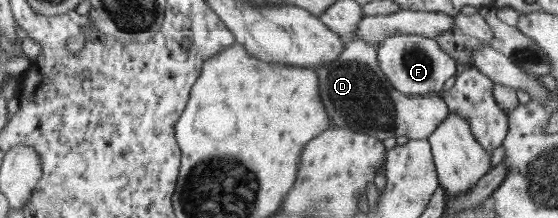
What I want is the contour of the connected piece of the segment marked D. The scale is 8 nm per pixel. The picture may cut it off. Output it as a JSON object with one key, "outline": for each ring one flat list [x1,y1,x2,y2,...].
{"outline":[[356,39,346,44,343,54,332,62,327,62,320,68,320,84,322,84,322,98,328,108,332,125,345,129,360,131,375,136,380,141,386,138,406,136,412,140,429,139,432,133,447,120,451,113,442,93,430,92,426,96,411,97,399,90,384,74,378,60,378,46]]}

